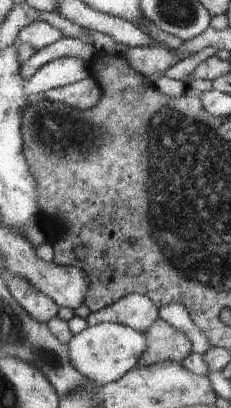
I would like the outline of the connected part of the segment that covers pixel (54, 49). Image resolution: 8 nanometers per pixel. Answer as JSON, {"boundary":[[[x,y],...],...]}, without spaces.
{"boundary":[[[60,37],[47,40],[44,47],[37,50],[37,53],[22,65],[22,76],[24,80],[30,80],[41,67],[62,57],[78,57],[91,63],[97,55],[99,51],[93,44],[79,38]]]}

